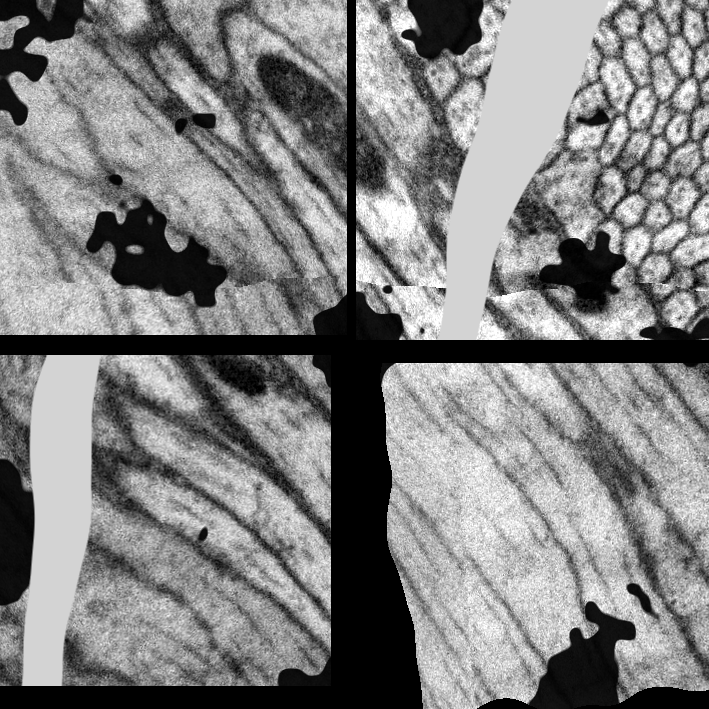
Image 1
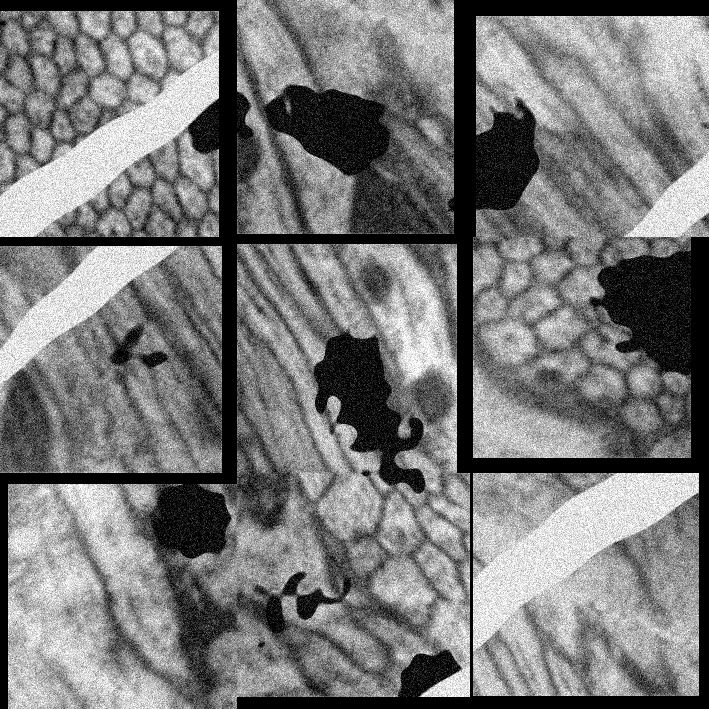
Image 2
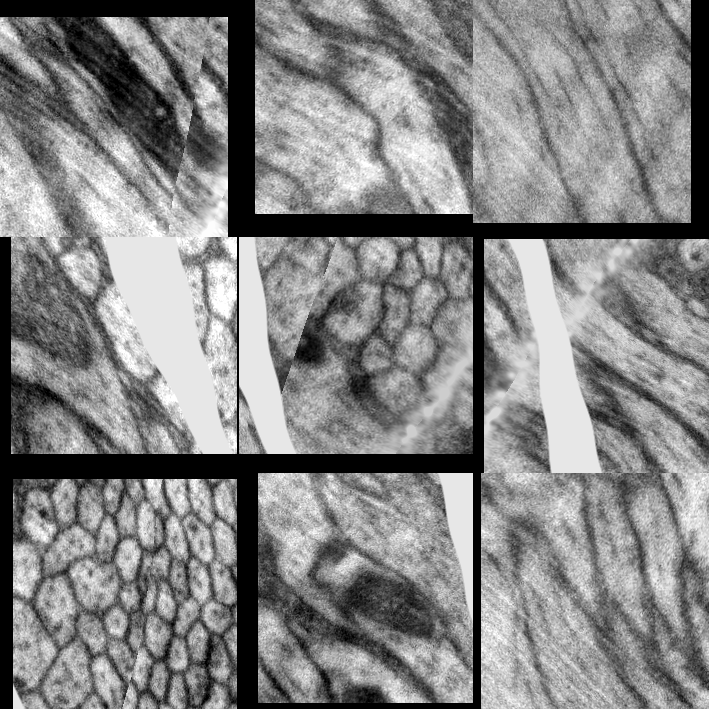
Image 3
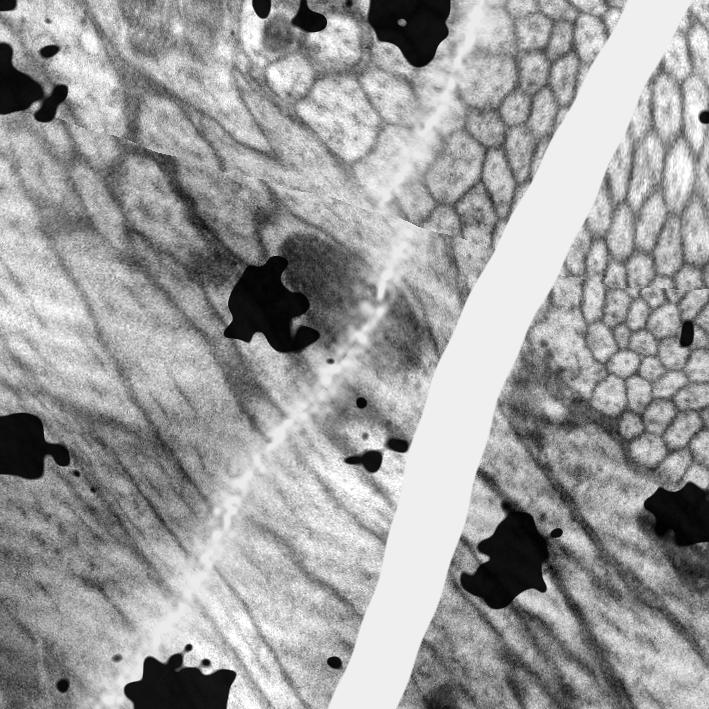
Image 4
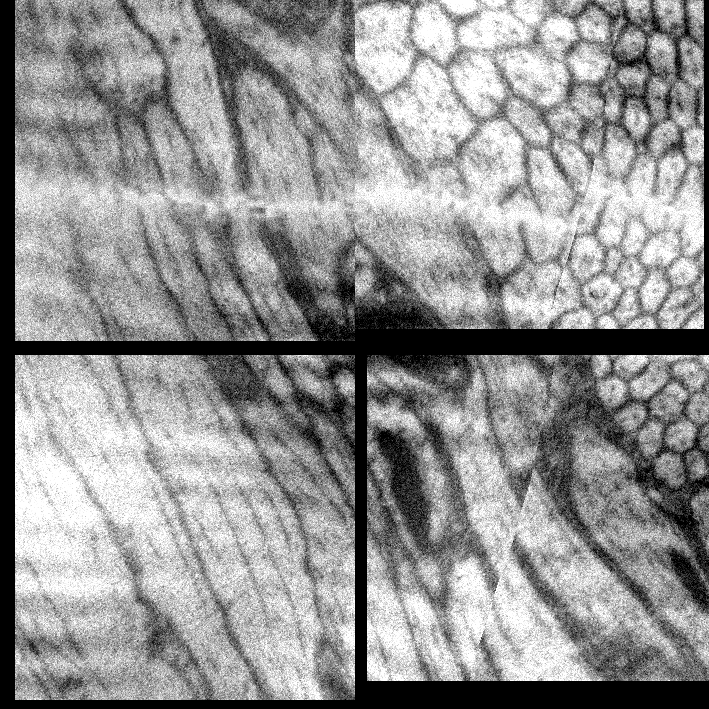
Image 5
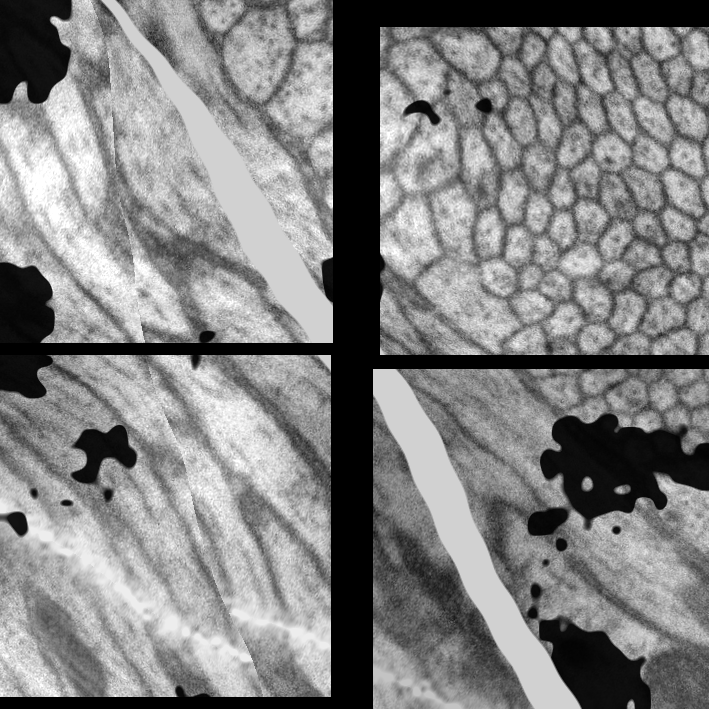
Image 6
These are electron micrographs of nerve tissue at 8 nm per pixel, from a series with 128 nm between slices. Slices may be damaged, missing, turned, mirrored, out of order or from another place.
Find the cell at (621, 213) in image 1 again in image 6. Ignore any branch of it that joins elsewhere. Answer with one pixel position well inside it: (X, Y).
(534, 307)

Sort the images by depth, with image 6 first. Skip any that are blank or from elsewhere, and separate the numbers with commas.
6, 2, 3, 5, 4, 1

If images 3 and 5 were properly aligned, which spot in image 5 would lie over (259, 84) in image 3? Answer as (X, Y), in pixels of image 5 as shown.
(98, 35)

